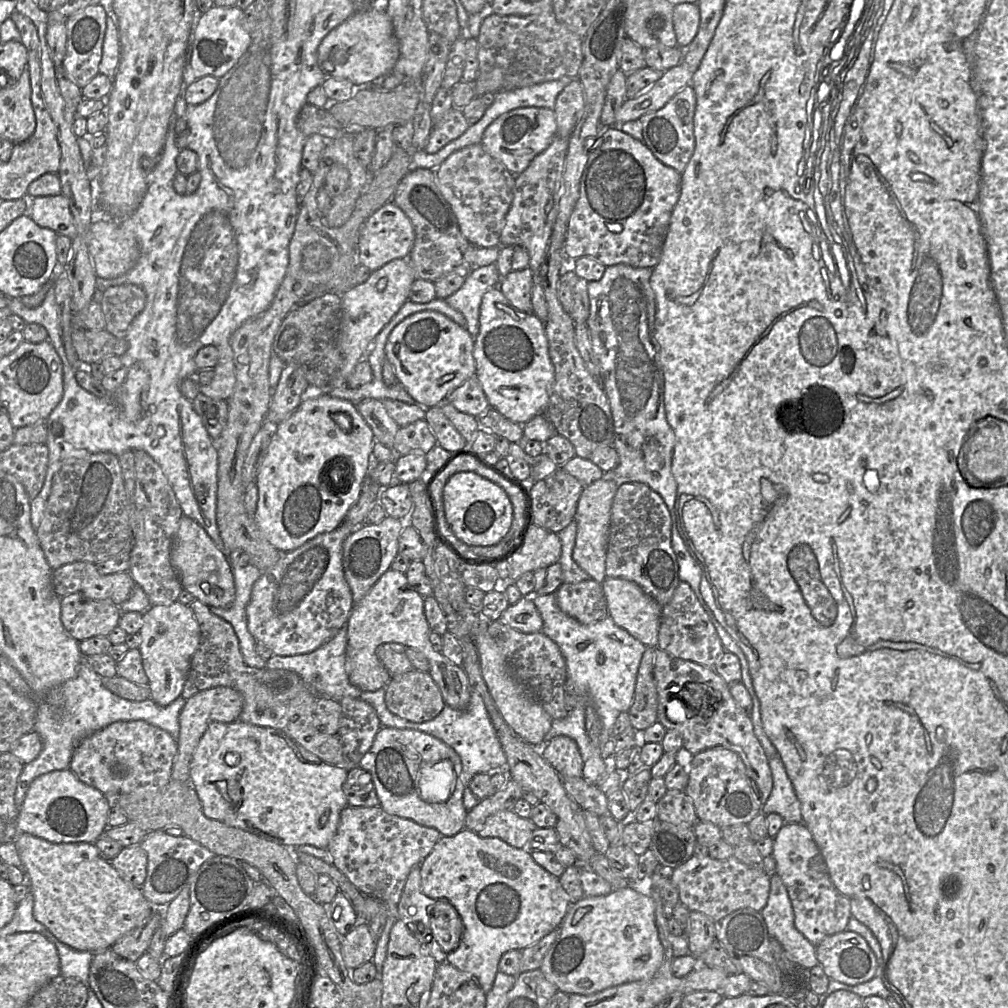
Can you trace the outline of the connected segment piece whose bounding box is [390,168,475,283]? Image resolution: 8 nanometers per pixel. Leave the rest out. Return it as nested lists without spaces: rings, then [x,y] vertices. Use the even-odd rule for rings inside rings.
[[[412,168],[400,181],[392,199],[409,218],[415,231],[415,241],[408,261],[416,279],[435,282],[450,272],[469,273],[474,266],[466,261],[466,253],[472,245],[461,233],[451,206],[441,194],[435,170]]]

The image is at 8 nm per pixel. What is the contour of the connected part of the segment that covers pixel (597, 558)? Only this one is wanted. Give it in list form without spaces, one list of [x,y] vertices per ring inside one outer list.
[[[599,479],[584,487],[578,500],[575,522],[577,534],[572,557],[575,563],[584,570],[591,579],[602,583],[607,577],[605,560],[609,539],[609,522],[612,501],[617,491],[617,484],[612,480]]]

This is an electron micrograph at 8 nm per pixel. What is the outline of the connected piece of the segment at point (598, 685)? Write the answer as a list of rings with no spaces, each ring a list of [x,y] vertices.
[[[533,593],[532,601],[543,621],[541,631],[557,644],[565,659],[568,678],[576,686],[576,694],[571,695],[579,696],[579,704],[575,709],[569,711],[565,718],[552,721],[544,743],[559,735],[568,736],[575,740],[582,759],[586,762],[591,755],[591,748],[585,728],[585,698],[591,698],[602,720],[603,749],[603,745],[612,739],[611,730],[617,717],[622,712],[628,713],[632,706],[638,668],[647,647],[619,627],[609,615],[593,624],[583,624],[570,617],[559,608],[555,593]]]

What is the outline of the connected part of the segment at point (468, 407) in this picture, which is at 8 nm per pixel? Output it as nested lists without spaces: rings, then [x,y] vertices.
[[[476,375],[466,380],[461,386],[450,393],[446,401],[457,410],[474,417],[479,417],[490,408],[481,382]]]

